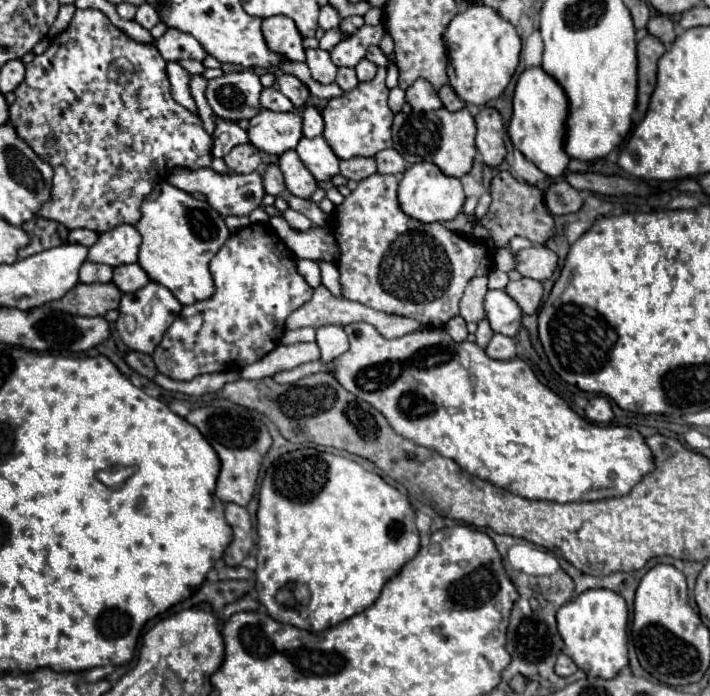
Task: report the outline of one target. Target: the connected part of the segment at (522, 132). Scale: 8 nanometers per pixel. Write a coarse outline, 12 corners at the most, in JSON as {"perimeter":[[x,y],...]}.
{"perimeter":[[540,67],[514,91],[508,135],[548,177],[564,175],[568,99]]}

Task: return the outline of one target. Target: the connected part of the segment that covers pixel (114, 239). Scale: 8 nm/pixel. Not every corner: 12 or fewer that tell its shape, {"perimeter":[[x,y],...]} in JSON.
{"perimeter":[[134,225],[100,233],[88,261],[136,263],[142,237]]}

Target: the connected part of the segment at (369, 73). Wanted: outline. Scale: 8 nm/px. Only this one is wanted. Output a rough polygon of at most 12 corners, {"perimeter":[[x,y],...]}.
{"perimeter":[[362,59],[356,69],[360,81],[372,81],[376,65]]}

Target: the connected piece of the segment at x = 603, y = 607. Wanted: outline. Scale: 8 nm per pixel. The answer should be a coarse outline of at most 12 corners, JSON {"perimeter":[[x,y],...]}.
{"perimeter":[[588,589],[556,619],[566,655],[614,679],[628,665],[628,607]]}

